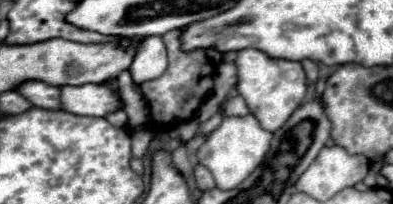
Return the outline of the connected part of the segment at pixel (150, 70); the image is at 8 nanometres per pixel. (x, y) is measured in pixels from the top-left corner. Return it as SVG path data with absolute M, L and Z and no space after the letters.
M147 37L137 39L135 43L135 57L129 67L133 81L141 85L143 81L157 79L167 69L167 51L161 37Z

